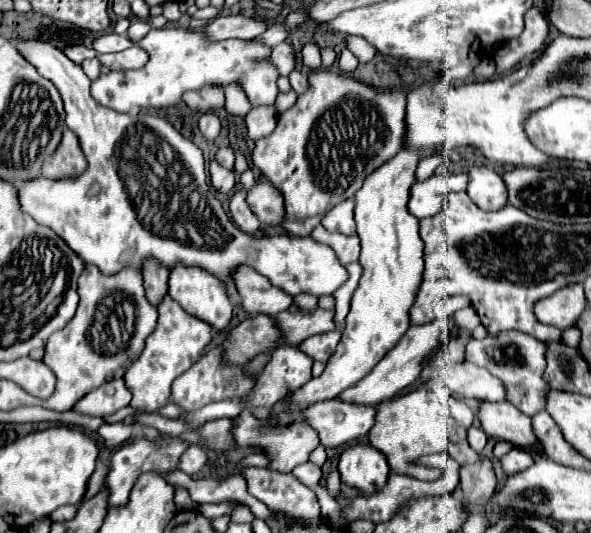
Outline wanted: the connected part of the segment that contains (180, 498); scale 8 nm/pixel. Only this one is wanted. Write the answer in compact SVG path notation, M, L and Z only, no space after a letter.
M175 487L175 495L174 502L179 510L194 510L197 508L197 504L195 504L185 488Z

